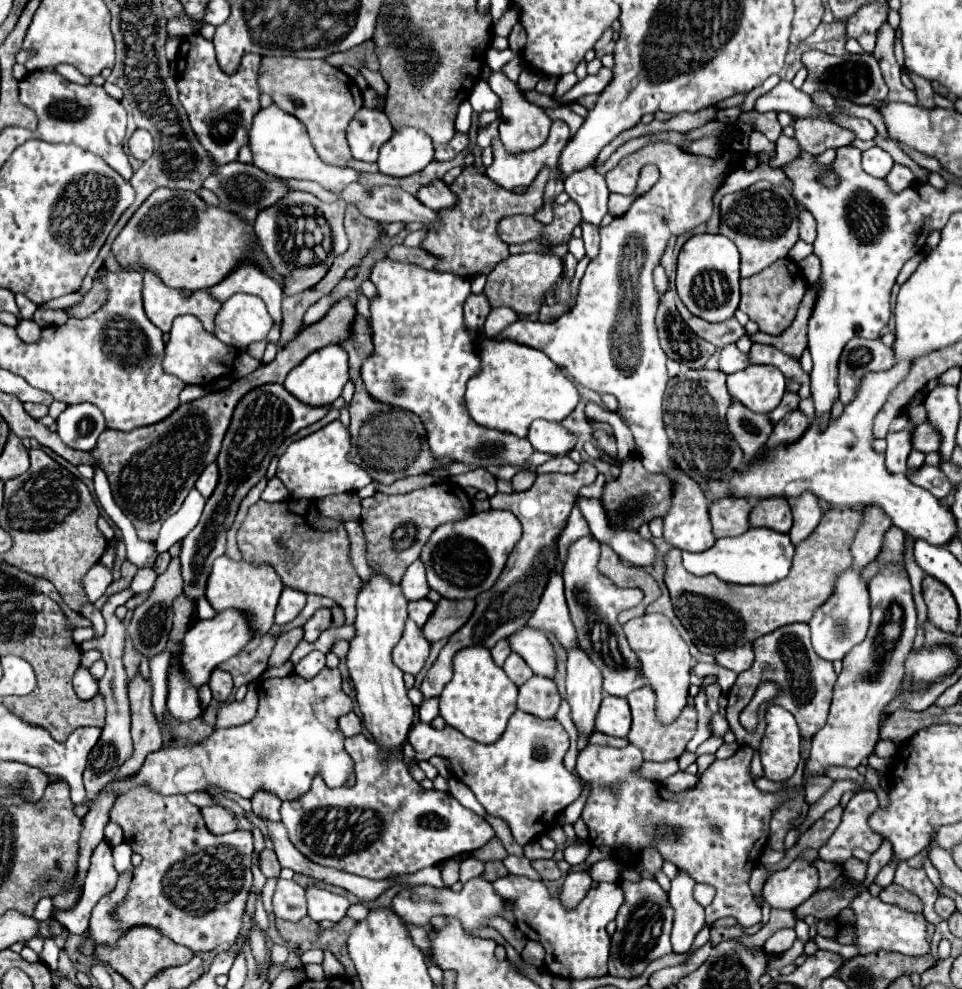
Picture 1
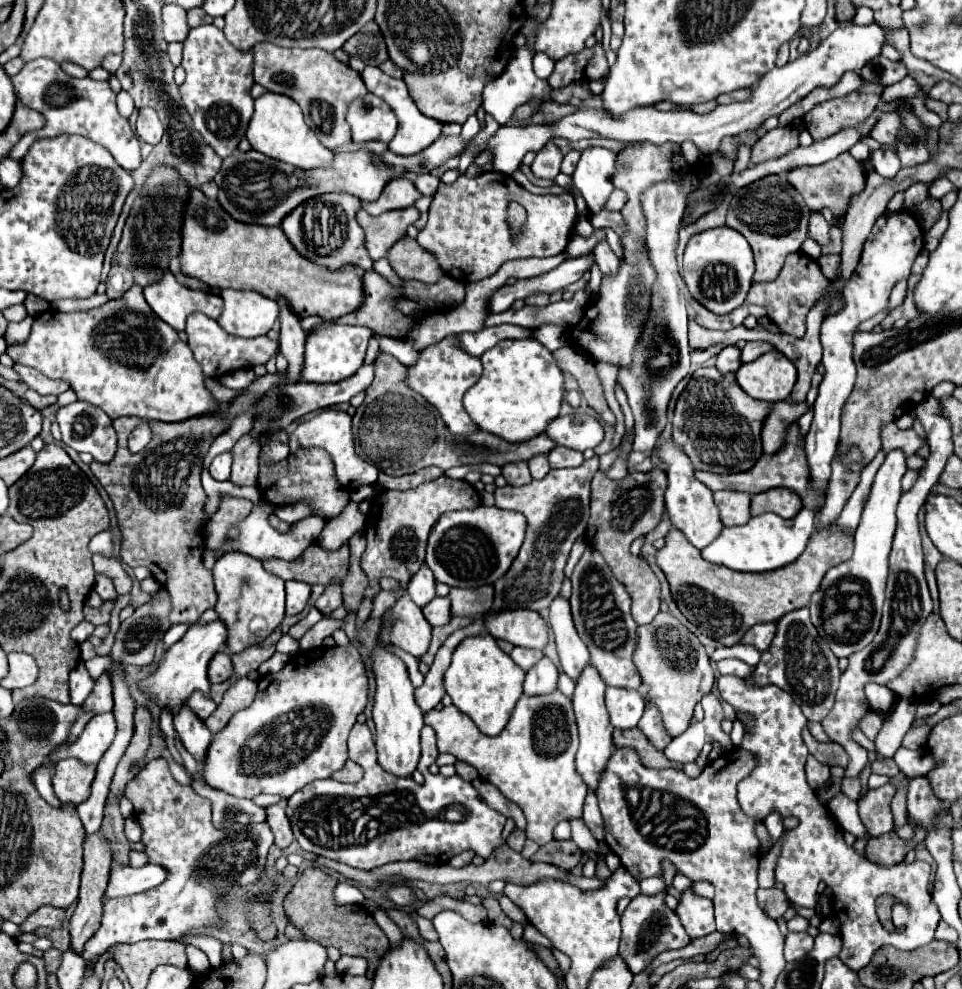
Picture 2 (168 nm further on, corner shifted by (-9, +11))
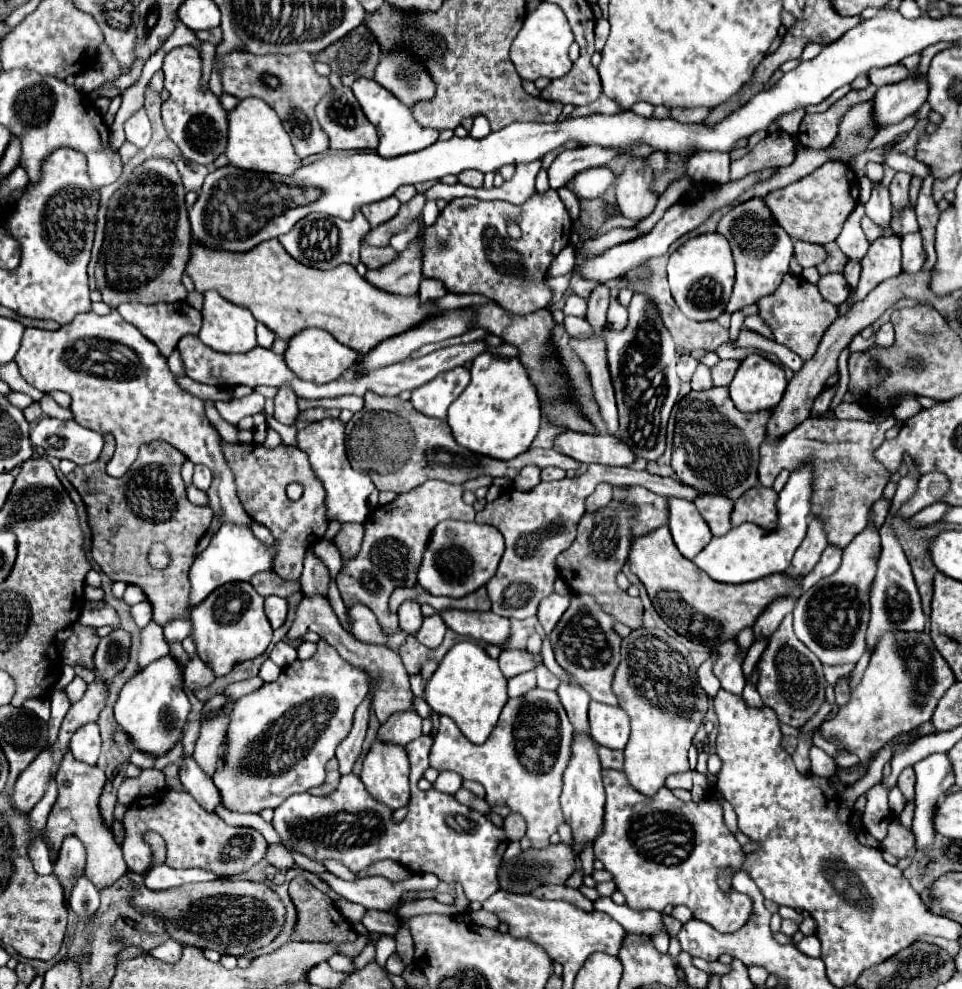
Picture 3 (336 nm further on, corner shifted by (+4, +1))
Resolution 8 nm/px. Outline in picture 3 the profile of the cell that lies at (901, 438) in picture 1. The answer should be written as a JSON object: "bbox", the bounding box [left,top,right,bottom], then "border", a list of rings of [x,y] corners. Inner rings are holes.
{"bbox":[793,527,881,665],"border":[[[867,527],[845,549],[841,567],[821,579],[815,587],[797,599],[793,609],[793,629],[797,637],[819,657],[823,665],[857,663],[865,649],[865,631],[869,623],[869,585],[875,579],[877,555],[881,549],[879,531]]]}

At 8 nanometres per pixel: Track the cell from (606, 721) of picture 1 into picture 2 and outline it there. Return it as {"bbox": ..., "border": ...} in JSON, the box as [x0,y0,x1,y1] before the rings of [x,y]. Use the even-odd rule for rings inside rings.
{"bbox":[606,687,646,729],"border":[[[608,687],[606,689],[606,709],[610,713],[610,723],[616,729],[632,729],[638,725],[646,703],[640,691]]]}

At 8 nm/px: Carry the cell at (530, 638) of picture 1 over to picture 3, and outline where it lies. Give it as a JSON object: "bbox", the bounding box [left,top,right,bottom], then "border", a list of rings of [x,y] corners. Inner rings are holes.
{"bbox":[439,609,509,645],"border":[[[443,609],[439,611],[439,615],[449,629],[479,643],[501,645],[509,637],[509,621],[505,617],[495,615],[493,611]]]}

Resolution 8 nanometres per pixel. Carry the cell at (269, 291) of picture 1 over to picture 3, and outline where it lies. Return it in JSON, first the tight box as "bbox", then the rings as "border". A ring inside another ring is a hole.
{"bbox":[273,387,299,425],"border":[[[281,387],[275,397],[275,413],[273,417],[283,425],[295,425],[295,419],[299,415],[297,409],[297,397],[293,391],[287,391],[287,387]]]}

